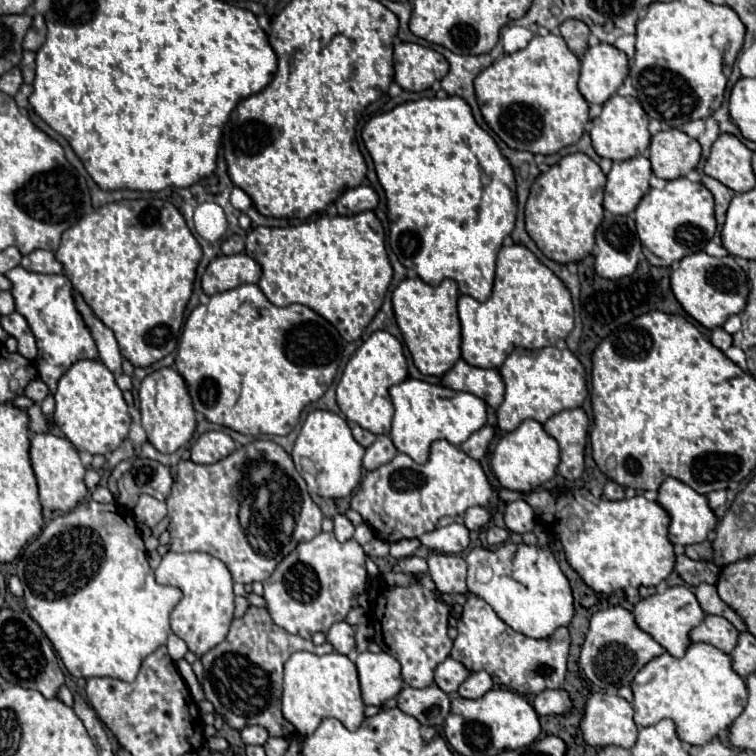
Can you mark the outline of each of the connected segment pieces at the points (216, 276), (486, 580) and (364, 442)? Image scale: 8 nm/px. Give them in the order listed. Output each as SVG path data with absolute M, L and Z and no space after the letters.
M232 254L232 256L216 256L206 272L200 278L202 290L212 296L218 292L234 290L246 282L258 282L262 270L260 266L246 254Z
M536 526L534 534L536 544L532 546L506 542L494 548L472 548L466 554L466 582L468 590L486 600L512 630L530 638L548 638L556 628L570 624L574 614L572 590L554 558L550 534L542 526Z
M348 422L348 426L350 426L350 430L352 430L352 436L354 436L354 440L356 440L360 446L368 448L368 446L370 446L370 444L376 440L376 436L374 436L372 432L368 432L368 430L360 428L356 422Z

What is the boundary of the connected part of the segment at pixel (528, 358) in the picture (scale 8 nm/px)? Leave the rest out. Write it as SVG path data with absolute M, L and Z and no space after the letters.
M540 348L540 350L514 350L500 368L500 376L504 380L504 402L496 410L498 428L502 432L516 430L524 420L532 418L544 424L554 414L578 408L588 390L586 390L586 372L578 358L568 348Z

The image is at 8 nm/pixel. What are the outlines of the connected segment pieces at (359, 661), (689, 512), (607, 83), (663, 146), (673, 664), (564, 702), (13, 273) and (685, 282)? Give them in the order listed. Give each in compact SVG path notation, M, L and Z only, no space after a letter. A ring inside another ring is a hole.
M360 652L356 658L356 668L364 704L380 706L382 702L394 698L402 688L398 660L386 652Z
M666 478L658 490L658 504L668 512L670 516L670 526L668 526L668 538L672 544L688 546L688 544L698 544L704 542L708 532L714 530L716 526L716 516L710 510L706 496L694 492L690 486L684 482L678 482L676 478Z
M610 44L586 50L580 60L578 90L590 104L604 104L628 76L628 58Z
M680 130L658 132L652 136L648 160L652 162L652 172L658 178L674 180L696 168L700 160L700 146Z
M690 644L686 654L682 658L672 658L670 654L660 654L658 658L650 660L632 680L630 684L634 694L634 722L636 726L650 726L660 722L662 718L670 718L676 724L676 734L682 742L692 746L702 746L710 742L720 730L728 728L734 718L744 710L746 706L746 682L732 670L730 656L722 650L710 646L710 644Z
M544 690L534 698L532 706L538 716L564 714L570 708L570 698L568 698L568 692L564 690Z
M22 266L12 268L6 278L12 282L12 290L10 294L14 296L14 304L16 304L16 312L20 312L34 338L36 338L36 346L38 346L38 372L40 372L40 380L46 382L50 394L56 392L56 384L60 380L60 376L78 360L88 358L88 360L98 360L98 348L96 342L88 330L88 326L84 324L82 314L76 308L74 302L74 288L70 284L70 280L62 274L58 276L44 276L44 274L36 274L36 272L28 272Z
M712 240L704 247L705 252L696 252L680 260L678 268L670 274L670 288L680 302L680 306L704 328L718 328L726 322L728 316L740 314L746 306L748 296L748 278L746 272L738 266L734 256L714 258L722 256L722 247ZM706 253L711 253L708 256Z

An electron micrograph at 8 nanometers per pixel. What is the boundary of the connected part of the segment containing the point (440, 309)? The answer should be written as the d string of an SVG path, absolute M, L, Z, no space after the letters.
M406 278L392 292L392 310L400 334L412 354L416 368L428 376L444 376L456 360L460 360L460 320L456 312L458 286L454 280L444 280L438 286L428 286L420 278Z

